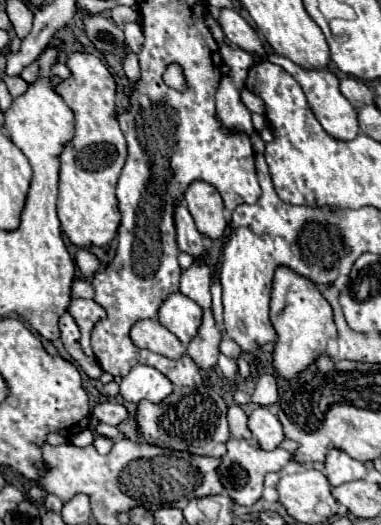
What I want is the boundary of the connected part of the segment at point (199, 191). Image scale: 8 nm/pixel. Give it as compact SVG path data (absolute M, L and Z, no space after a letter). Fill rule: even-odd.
M195 180L187 192L183 194L187 208L197 224L197 230L207 238L219 238L225 228L227 220L223 216L223 200L219 192L201 180Z

